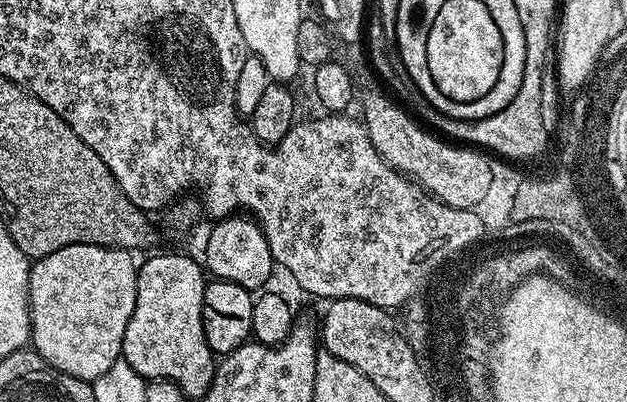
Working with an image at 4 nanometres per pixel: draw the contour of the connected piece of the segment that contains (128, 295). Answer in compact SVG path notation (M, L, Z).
M73 244L30 266L30 344L56 370L92 382L121 357L124 330L136 310L139 265L125 248Z

